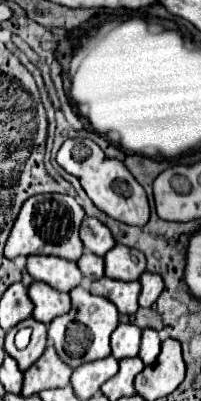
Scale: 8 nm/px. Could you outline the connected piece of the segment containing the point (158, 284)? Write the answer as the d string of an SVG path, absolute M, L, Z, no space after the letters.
M144 273L140 277L142 283L142 293L140 293L140 307L152 307L156 303L156 299L160 297L162 289L164 289L164 281L160 275L156 273Z

